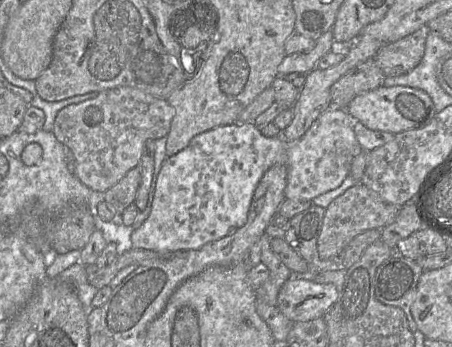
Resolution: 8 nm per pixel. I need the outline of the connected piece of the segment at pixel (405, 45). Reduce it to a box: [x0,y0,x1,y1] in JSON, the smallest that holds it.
[375,25,429,78]

